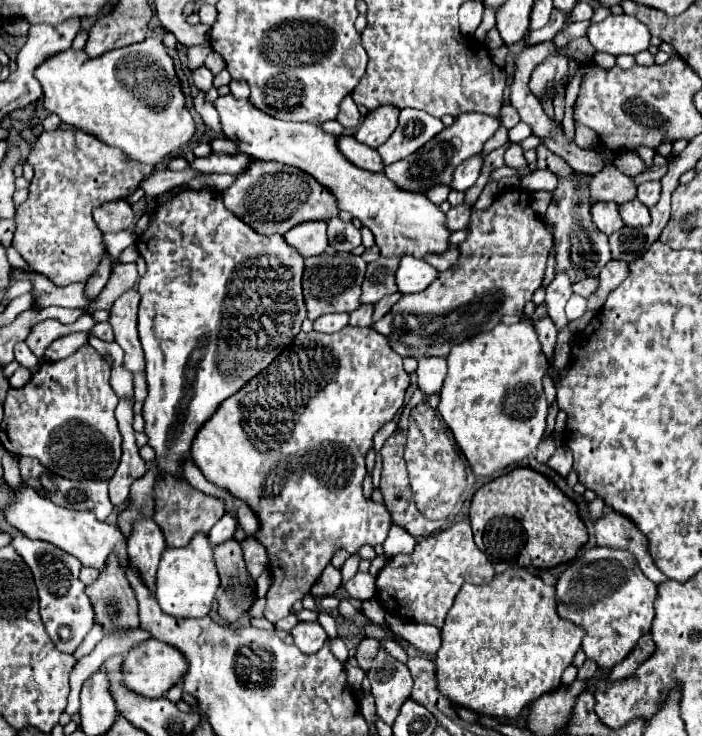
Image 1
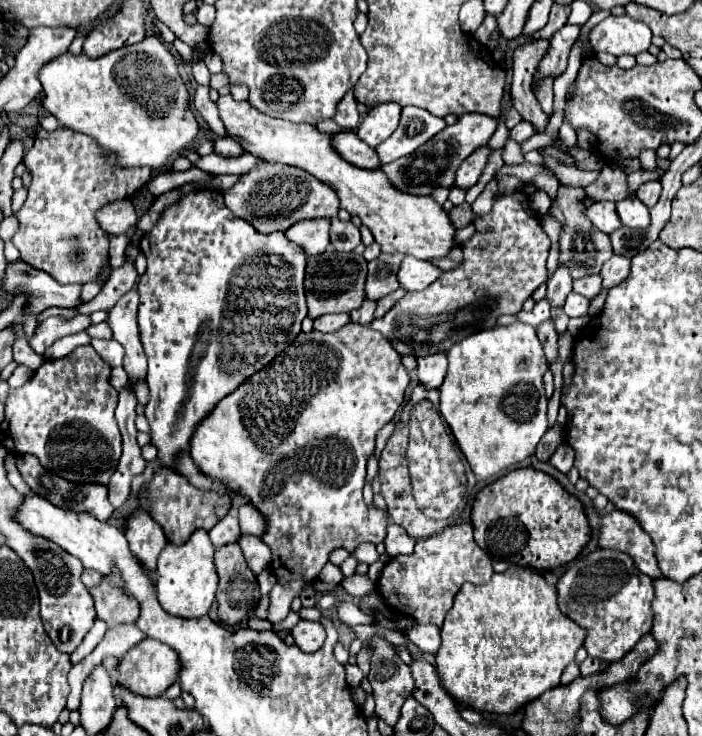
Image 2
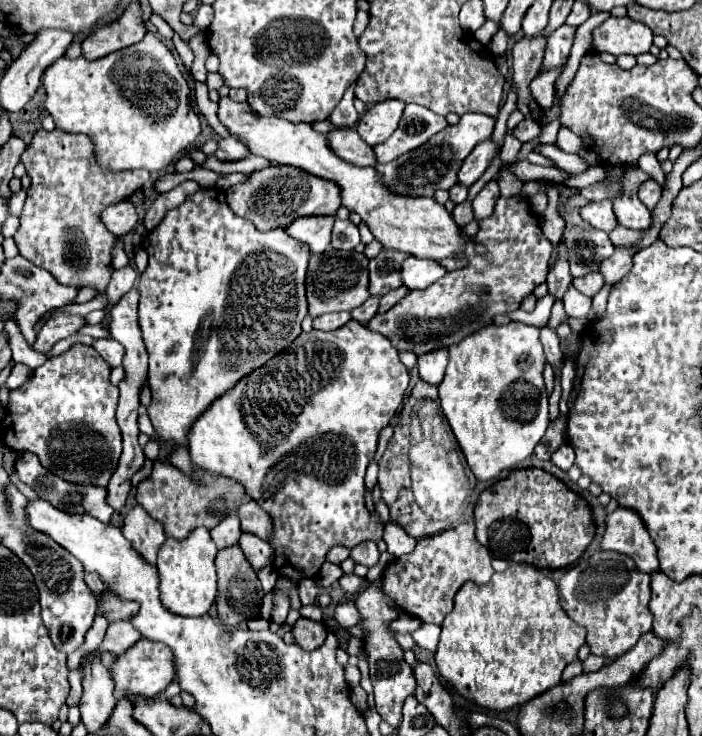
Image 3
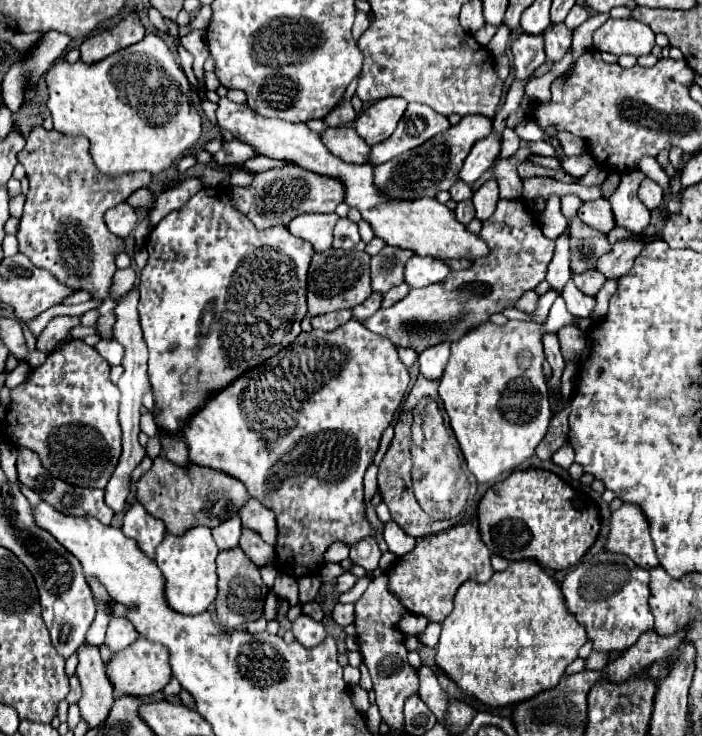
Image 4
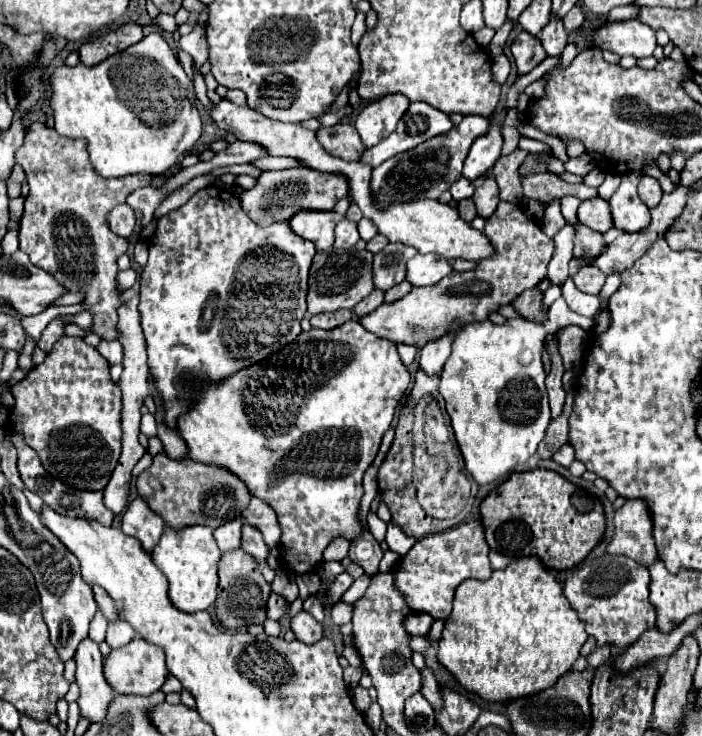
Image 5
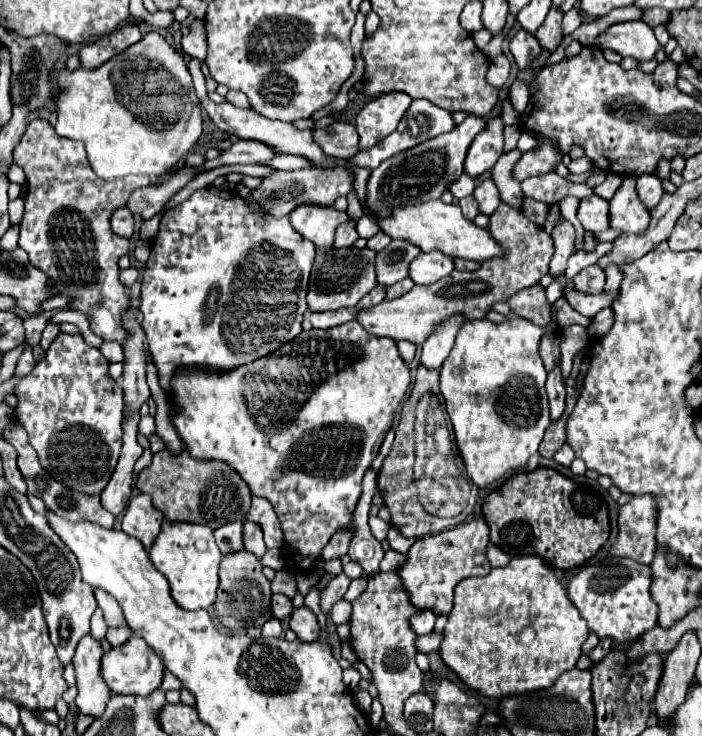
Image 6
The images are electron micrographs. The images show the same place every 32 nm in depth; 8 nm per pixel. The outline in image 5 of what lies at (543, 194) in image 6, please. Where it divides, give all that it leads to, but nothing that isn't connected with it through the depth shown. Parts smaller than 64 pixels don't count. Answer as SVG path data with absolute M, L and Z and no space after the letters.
M552 172L526 176L522 180L522 188L524 188L524 198L534 198L544 204L548 204L552 200L560 200L568 194L576 196L580 200L588 200L592 196L598 196L596 188L590 188L586 184L568 184L558 174L552 174Z

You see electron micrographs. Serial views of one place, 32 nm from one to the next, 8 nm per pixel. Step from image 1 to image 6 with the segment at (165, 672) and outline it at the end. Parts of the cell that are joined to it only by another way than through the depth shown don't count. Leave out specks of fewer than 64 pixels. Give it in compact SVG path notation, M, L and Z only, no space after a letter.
M136 634L130 636L128 642L124 642L120 646L114 646L108 652L104 652L102 666L100 666L100 674L102 674L104 682L108 684L108 688L114 694L148 696L150 692L154 692L160 686L162 672L164 672L162 658L140 636L136 636Z

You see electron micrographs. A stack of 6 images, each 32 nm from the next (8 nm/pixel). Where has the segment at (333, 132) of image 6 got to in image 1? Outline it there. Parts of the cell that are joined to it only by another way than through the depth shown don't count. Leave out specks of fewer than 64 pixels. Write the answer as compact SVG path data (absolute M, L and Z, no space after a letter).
M338 136L338 150L344 154L346 160L350 160L354 166L370 172L382 172L384 164L374 148L368 148L366 144L360 144L354 136Z

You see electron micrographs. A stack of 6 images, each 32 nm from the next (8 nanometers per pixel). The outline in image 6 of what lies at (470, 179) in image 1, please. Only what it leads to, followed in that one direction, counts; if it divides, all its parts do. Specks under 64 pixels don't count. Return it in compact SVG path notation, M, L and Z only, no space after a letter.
M490 116L486 120L484 132L480 132L468 148L464 172L478 178L482 172L490 170L504 152L504 122L502 116Z

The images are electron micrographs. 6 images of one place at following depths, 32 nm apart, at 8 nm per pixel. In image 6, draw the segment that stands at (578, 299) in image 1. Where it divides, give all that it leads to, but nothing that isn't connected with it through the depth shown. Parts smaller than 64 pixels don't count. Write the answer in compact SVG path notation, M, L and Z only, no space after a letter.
M568 280L566 284L566 298L568 298L568 304L572 304L572 308L576 308L580 314L584 314L586 318L594 318L594 314L606 306L612 304L612 300L620 296L620 290L616 292L602 292L598 296L588 296L588 294L580 294L574 290L572 282Z

